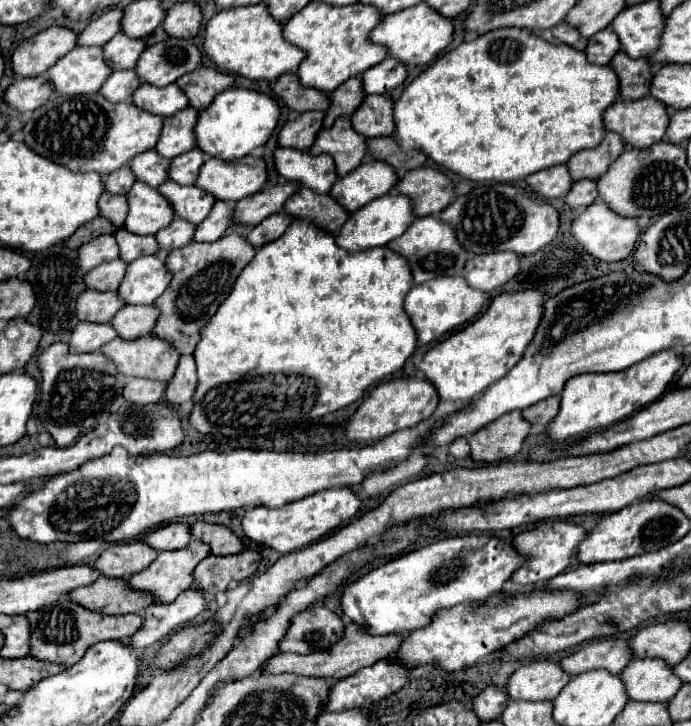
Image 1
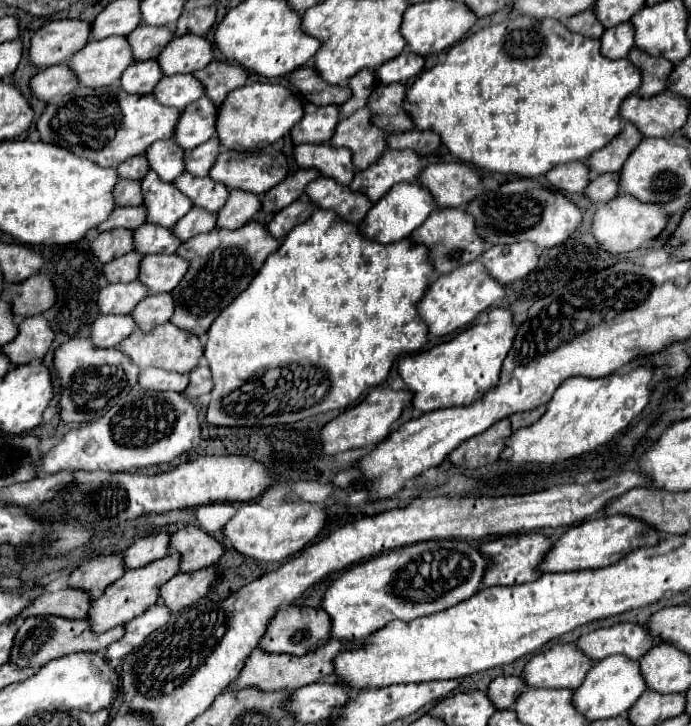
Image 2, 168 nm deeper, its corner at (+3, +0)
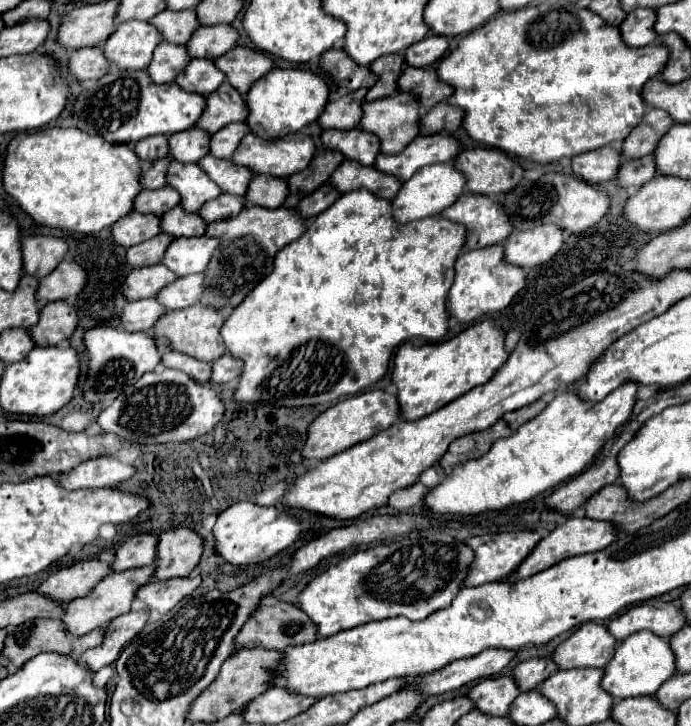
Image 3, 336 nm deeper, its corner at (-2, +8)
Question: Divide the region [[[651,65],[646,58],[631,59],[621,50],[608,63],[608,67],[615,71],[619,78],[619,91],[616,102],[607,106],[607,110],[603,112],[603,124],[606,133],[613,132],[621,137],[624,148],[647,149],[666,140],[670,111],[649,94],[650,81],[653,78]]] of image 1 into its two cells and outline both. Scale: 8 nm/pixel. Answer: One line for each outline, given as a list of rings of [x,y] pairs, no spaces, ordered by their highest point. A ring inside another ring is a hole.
[[[621,50],[611,58],[608,67],[619,78],[618,99],[637,100],[650,96],[649,86],[653,78],[651,65],[646,58],[631,59]]]
[[[645,96],[637,100],[617,99],[607,106],[603,112],[603,124],[606,133],[613,132],[621,137],[624,148],[647,149],[660,141],[666,140],[667,124],[669,124],[670,111],[657,99]]]

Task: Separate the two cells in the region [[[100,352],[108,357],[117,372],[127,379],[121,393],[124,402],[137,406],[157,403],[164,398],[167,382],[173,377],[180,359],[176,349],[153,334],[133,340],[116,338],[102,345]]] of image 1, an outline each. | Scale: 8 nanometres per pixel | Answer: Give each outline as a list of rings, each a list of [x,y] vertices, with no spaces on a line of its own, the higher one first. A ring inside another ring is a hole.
[[[153,334],[133,340],[116,338],[102,345],[100,352],[126,379],[140,377],[168,382],[180,359],[176,349]]]
[[[128,378],[121,396],[126,404],[145,406],[164,398],[167,382],[145,378]]]

